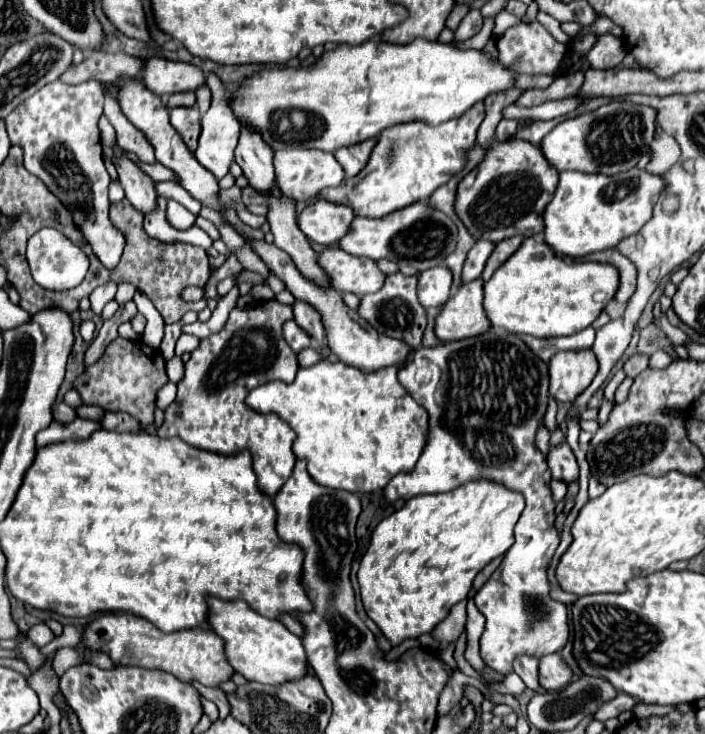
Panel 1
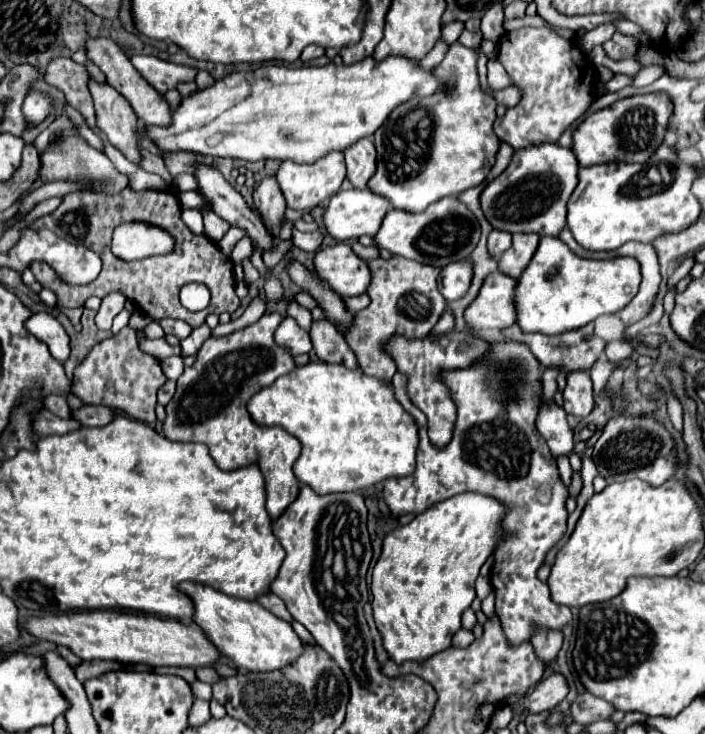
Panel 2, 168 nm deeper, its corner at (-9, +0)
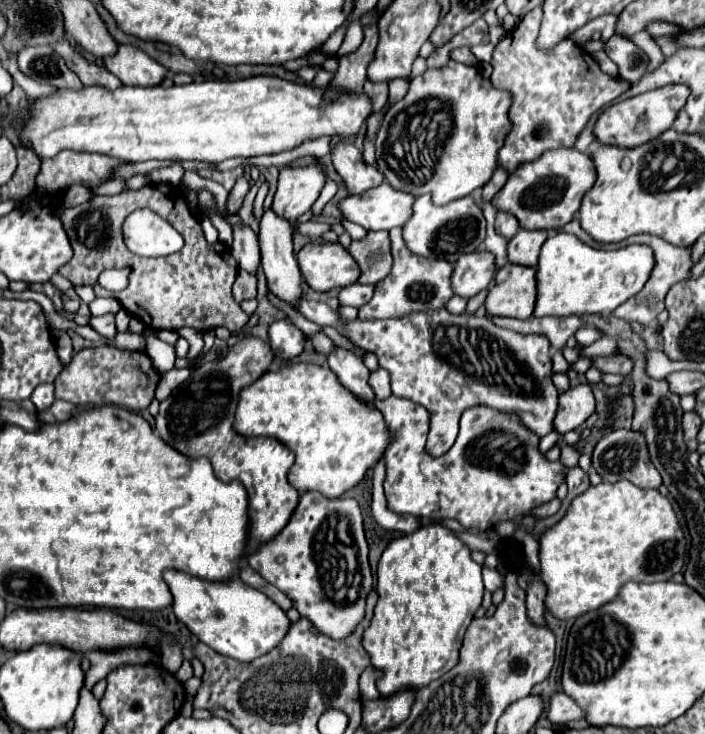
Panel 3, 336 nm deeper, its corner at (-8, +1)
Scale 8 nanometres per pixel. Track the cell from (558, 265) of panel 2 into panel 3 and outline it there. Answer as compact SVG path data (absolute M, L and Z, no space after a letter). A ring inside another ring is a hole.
M567 233L551 235L541 247L537 265L537 301L533 317L567 317L613 313L641 291L653 269L653 251L645 245L629 245L617 251L599 251Z

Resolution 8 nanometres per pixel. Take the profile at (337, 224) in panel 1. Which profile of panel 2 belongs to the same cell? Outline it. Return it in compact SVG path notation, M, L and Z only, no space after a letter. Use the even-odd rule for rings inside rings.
M368 188L342 190L330 198L324 224L336 240L354 240L362 234L374 236L388 210L390 202Z

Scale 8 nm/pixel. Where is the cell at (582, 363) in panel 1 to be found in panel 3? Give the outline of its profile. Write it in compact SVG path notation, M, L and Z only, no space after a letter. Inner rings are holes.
M587 383L575 385L559 395L559 411L555 417L555 431L567 433L583 425L595 413L595 397Z

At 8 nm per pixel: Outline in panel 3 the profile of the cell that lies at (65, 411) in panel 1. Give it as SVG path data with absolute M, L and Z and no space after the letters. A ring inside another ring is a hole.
M39 385L33 395L31 395L31 401L33 405L37 407L37 411L43 411L43 409L49 409L55 401L55 393L53 393L53 385Z

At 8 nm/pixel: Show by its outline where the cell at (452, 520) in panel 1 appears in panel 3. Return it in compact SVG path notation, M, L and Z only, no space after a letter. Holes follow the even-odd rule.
M441 523L425 525L419 531L401 535L387 545L377 567L379 601L375 605L373 621L363 635L363 647L369 651L371 663L383 671L377 679L377 689L383 697L407 687L421 689L457 663L463 635L481 605L483 589L481 565L471 559L471 549Z

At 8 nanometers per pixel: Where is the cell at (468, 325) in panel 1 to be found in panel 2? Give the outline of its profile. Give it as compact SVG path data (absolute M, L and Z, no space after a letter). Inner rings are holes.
M494 272L484 280L478 298L466 310L466 322L472 330L480 332L486 328L508 328L516 324L514 312L514 288L516 280L508 274Z

